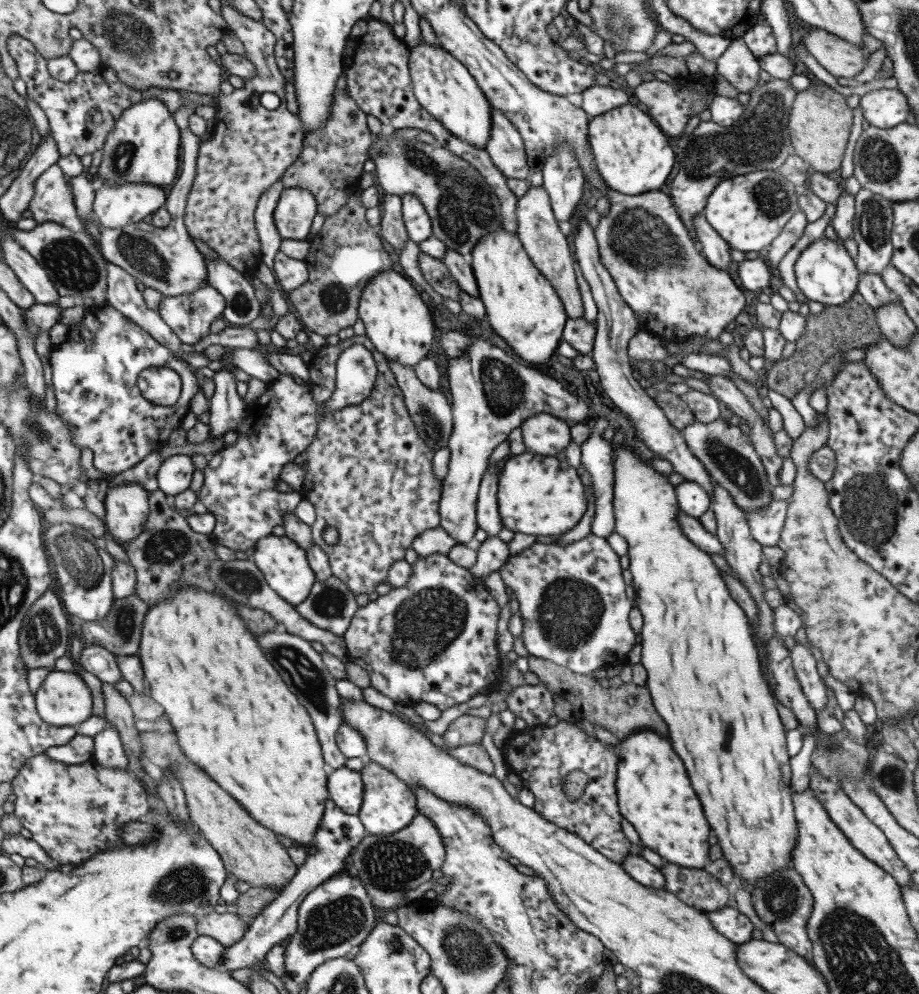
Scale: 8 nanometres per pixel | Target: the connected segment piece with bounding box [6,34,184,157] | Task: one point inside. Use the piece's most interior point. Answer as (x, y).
(80, 113)

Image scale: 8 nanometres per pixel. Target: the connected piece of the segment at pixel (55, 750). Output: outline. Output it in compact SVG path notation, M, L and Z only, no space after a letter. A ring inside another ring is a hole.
M76 735L62 746L51 746L43 754L65 765L89 764L92 762L93 740L89 736Z

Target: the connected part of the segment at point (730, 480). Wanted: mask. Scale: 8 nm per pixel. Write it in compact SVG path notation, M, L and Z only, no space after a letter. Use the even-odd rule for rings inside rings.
M720 417L708 423L695 421L693 418L680 430L680 433L687 448L701 462L710 478L730 494L736 506L743 512L763 508L773 501L772 486L767 482L764 466L750 443L749 437L741 433L739 427L729 425Z

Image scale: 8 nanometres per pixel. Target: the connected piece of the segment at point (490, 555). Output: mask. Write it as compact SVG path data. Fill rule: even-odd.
M497 536L487 537L477 549L476 561L469 572L477 578L484 578L490 572L499 571L508 559L507 545Z

